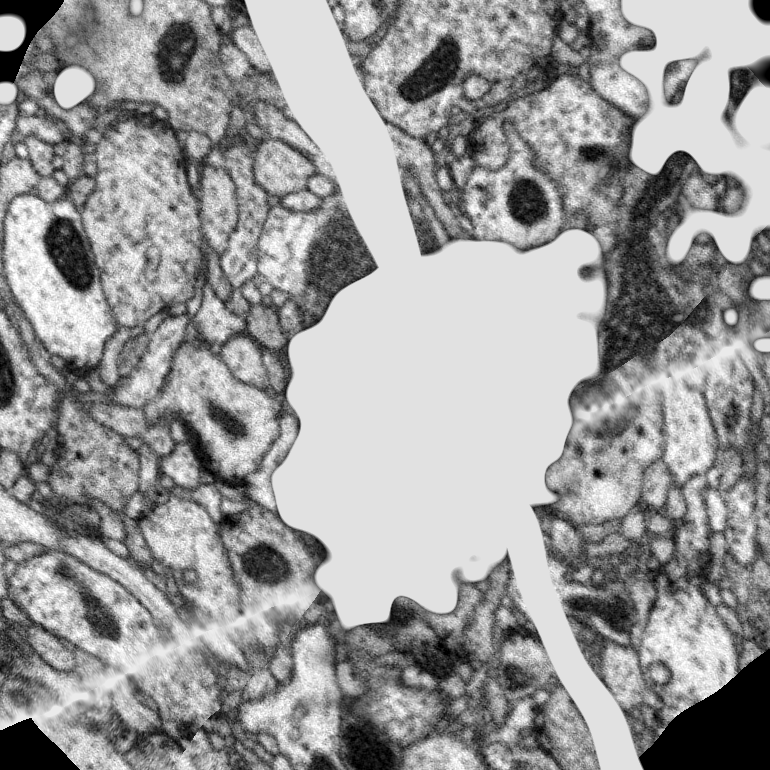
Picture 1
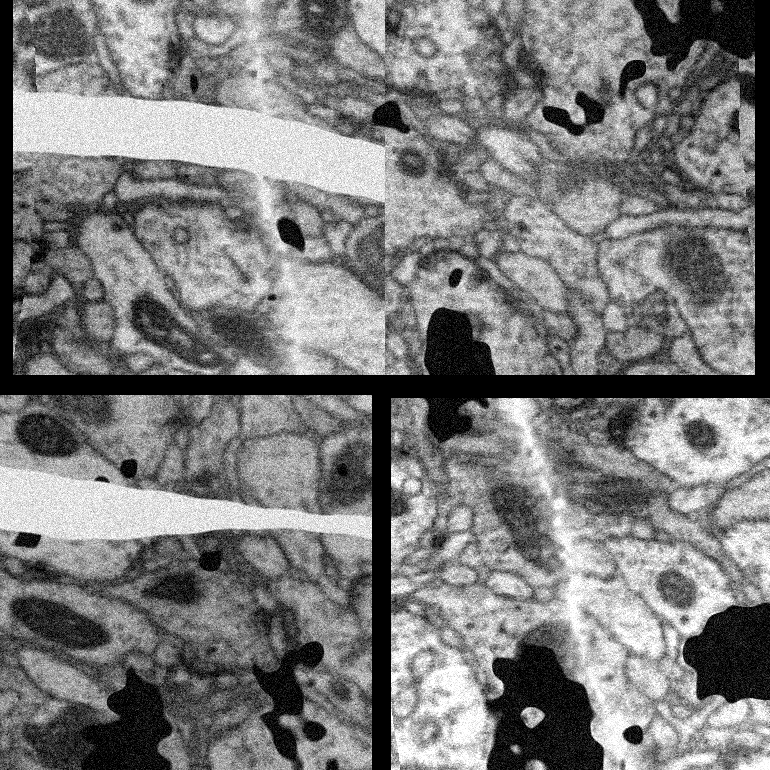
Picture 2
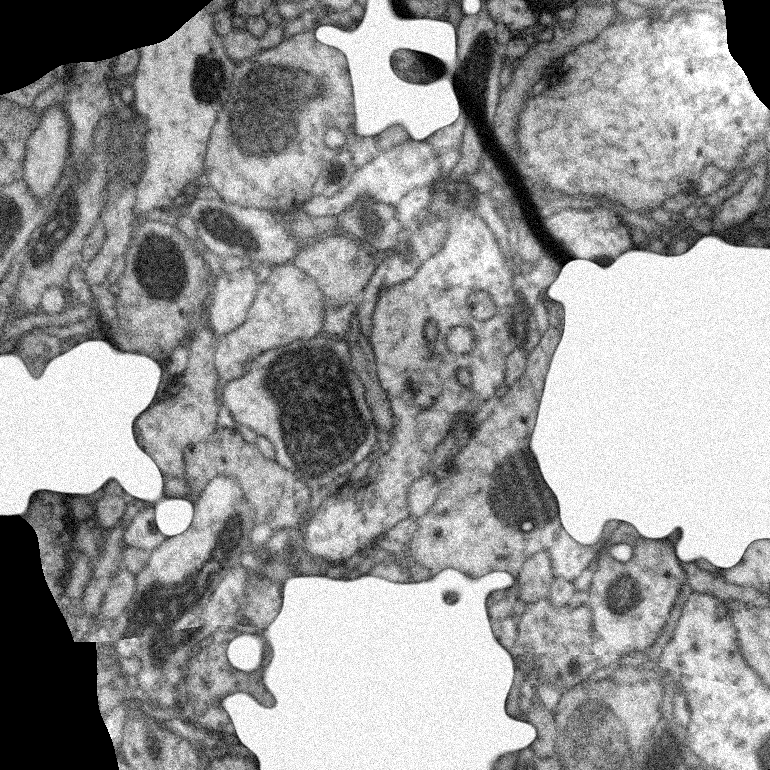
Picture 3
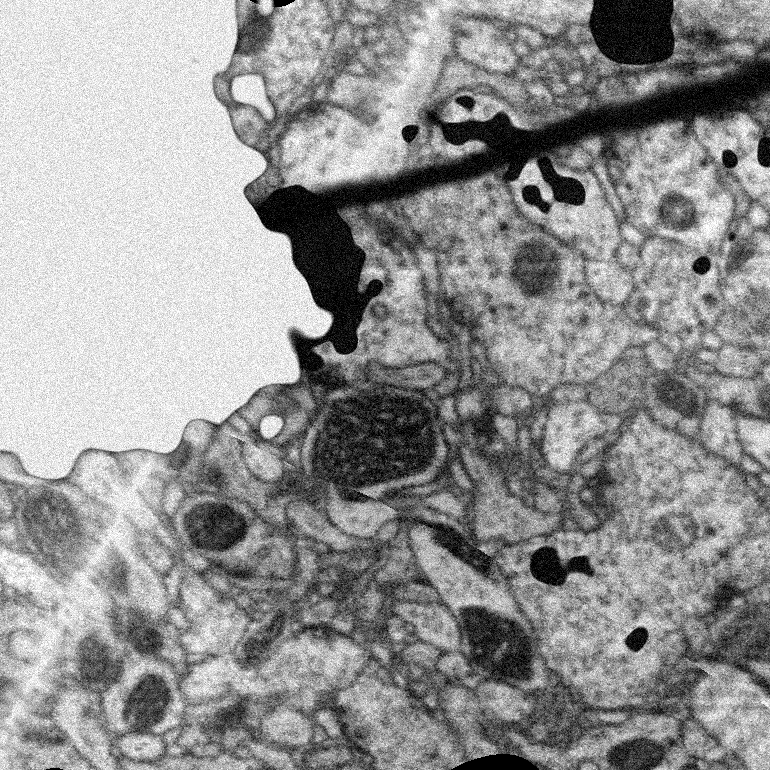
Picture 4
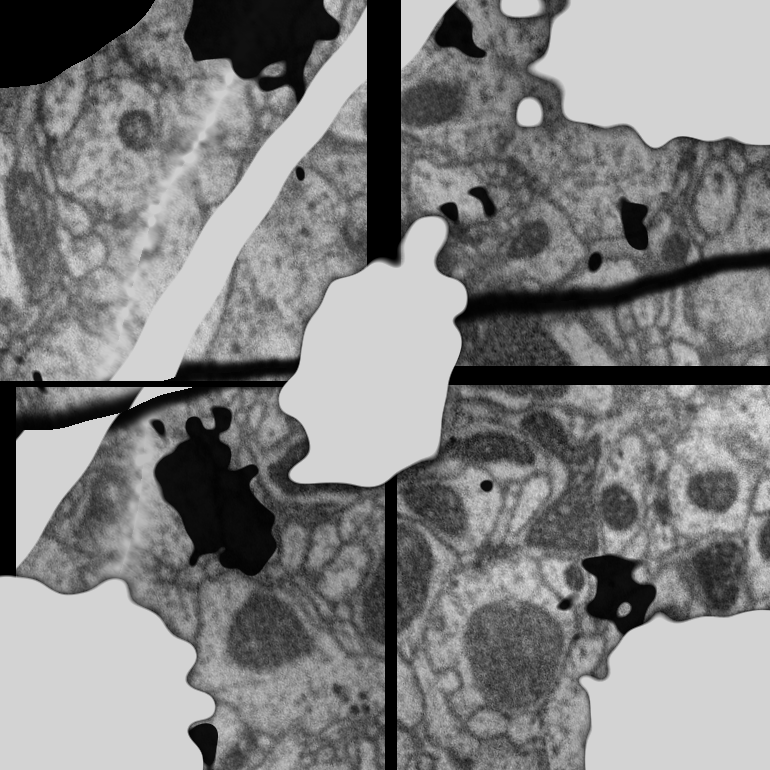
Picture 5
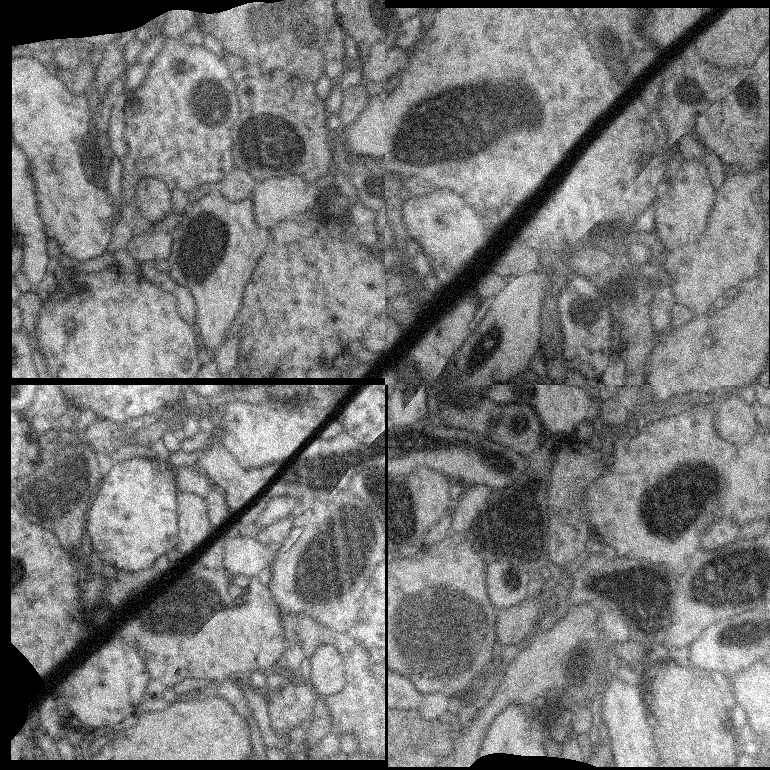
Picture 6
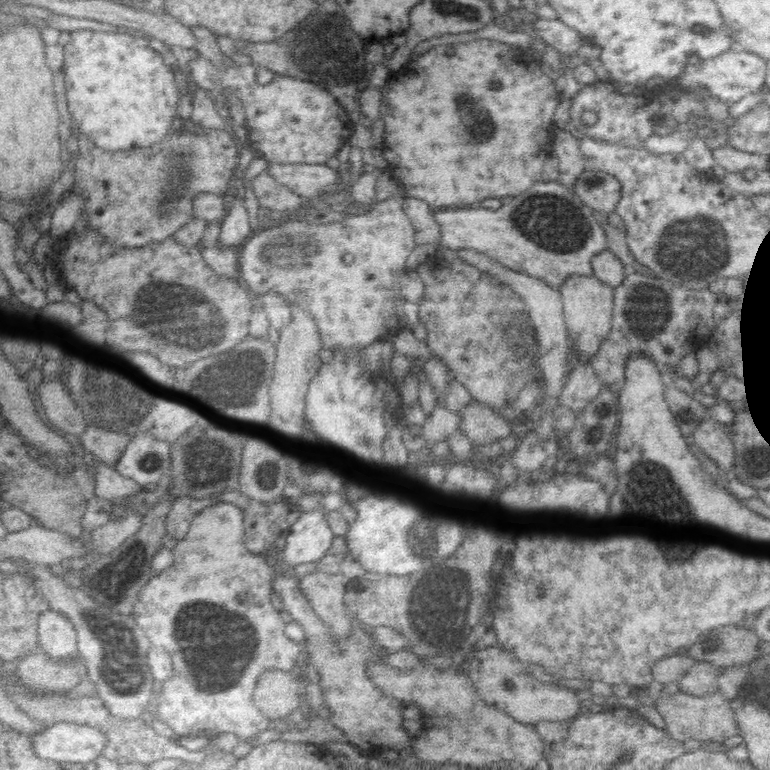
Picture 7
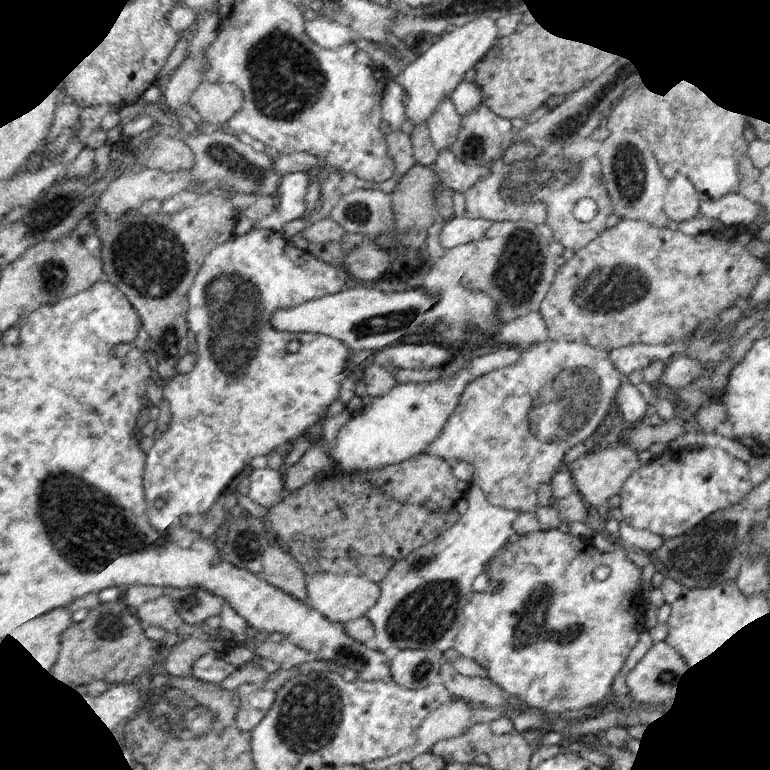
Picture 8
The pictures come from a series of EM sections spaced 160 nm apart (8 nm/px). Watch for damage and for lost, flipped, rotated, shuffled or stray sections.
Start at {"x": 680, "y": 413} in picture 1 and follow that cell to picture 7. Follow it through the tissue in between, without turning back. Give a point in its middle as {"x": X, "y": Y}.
{"x": 548, "y": 232}

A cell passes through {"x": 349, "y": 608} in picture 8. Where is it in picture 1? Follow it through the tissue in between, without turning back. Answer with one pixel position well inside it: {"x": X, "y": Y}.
{"x": 657, "y": 480}

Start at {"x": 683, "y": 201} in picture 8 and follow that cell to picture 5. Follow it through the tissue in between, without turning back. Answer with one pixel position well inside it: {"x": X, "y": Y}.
{"x": 405, "y": 699}

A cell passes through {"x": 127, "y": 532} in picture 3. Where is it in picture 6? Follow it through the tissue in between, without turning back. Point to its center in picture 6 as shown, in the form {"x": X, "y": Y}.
{"x": 585, "y": 321}

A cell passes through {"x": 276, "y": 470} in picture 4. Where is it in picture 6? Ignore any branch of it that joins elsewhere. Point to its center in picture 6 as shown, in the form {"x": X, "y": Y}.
{"x": 463, "y": 517}

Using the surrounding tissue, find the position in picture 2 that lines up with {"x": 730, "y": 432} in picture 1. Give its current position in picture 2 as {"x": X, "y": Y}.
{"x": 678, "y": 598}

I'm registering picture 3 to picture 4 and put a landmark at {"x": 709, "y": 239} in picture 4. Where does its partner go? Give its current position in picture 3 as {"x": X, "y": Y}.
{"x": 615, "y": 642}

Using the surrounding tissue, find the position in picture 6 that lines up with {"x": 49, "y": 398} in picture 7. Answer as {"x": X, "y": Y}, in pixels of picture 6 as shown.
{"x": 467, "y": 693}

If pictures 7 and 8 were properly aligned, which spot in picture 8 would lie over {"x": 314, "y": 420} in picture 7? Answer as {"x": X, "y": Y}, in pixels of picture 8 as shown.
{"x": 431, "y": 324}

